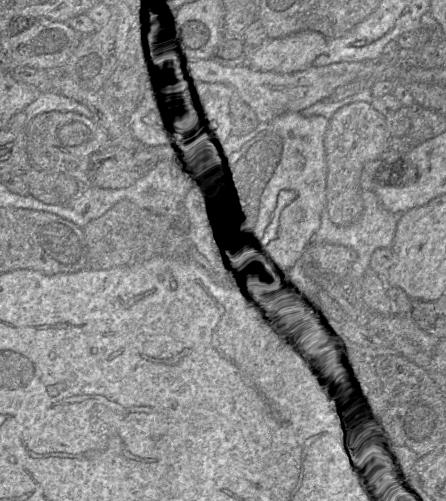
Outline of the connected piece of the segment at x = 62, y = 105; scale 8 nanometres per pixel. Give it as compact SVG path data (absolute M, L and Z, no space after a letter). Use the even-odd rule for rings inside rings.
M52 91L38 94L24 109L27 123L35 116L51 111L73 112L91 119L91 112L86 106Z

